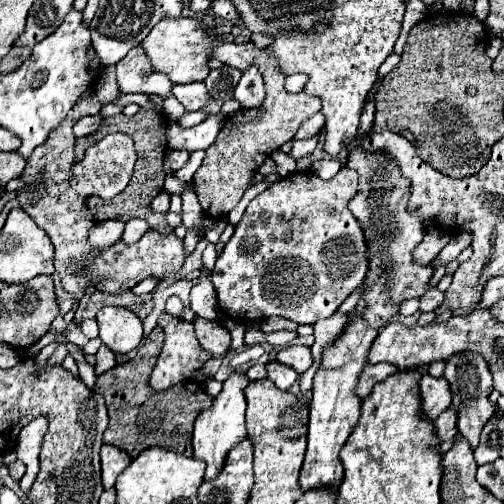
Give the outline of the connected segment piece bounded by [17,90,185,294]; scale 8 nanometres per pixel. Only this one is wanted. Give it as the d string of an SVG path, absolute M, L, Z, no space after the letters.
M91 90L79 98L79 102L71 108L69 116L49 134L47 142L33 150L27 160L27 168L21 174L25 186L17 190L19 206L41 226L51 242L55 244L55 272L61 278L61 284L71 294L83 294L89 286L107 294L121 294L137 286L147 276L157 276L161 280L171 278L179 272L185 262L183 240L179 240L173 232L145 232L143 238L135 244L125 244L121 238L105 250L93 250L87 238L79 238L75 232L79 226L95 226L95 216L87 208L89 196L99 196L109 200L123 192L131 180L133 166L137 160L133 140L127 134L109 134L95 146L91 146L81 162L73 160L75 134L73 124L81 116L99 114L101 104L97 94Z

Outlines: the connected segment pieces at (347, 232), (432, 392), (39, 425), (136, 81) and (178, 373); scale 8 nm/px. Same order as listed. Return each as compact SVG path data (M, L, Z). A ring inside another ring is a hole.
M343 166L331 180L321 180L313 172L293 172L253 198L215 262L213 286L219 308L239 322L245 322L245 318L261 322L269 316L283 316L297 324L315 324L317 318L331 316L361 286L369 266L363 230L347 208L347 202L355 194L357 172Z
M425 374L421 380L421 402L423 402L423 414L435 420L451 404L449 382L443 376L433 378L431 374Z
M39 416L31 424L27 424L17 438L17 448L15 448L17 458L27 466L27 472L19 482L25 496L29 496L31 486L39 474L39 450L41 450L41 440L45 432L47 432L47 418Z
M141 46L133 48L117 66L117 82L123 94L143 92L143 94L157 94L163 98L171 94L173 86L165 74L153 72L153 66L149 64L145 52L141 52Z
M165 312L165 314L159 316L159 326L165 332L165 346L163 346L163 350L161 350L159 358L157 358L155 370L151 374L151 388L153 390L167 390L167 388L175 386L177 382L189 378L193 370L199 370L213 356L209 356L209 352L205 352L201 348L201 344L197 342L191 322L185 322L185 320L177 318L177 316L171 316L171 314Z

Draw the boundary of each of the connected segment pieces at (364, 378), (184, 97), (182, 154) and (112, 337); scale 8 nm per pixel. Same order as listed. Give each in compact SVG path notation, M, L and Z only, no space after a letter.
M387 362L367 364L361 370L361 376L359 376L359 382L357 382L357 396L365 398L377 382L385 380L389 374L395 374L395 372L397 372L397 368L393 364L387 364Z
M193 82L193 84L175 84L173 86L173 96L185 106L187 112L193 110L203 110L209 102L209 92L203 82Z
M171 150L169 152L169 164L171 164L173 172L177 172L181 166L185 166L187 160L189 160L189 152L185 152L185 150Z
M105 306L97 314L99 338L115 354L127 354L139 346L143 338L141 320L127 308Z

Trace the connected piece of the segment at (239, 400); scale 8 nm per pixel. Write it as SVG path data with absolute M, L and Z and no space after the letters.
M233 372L223 382L223 390L213 400L213 404L207 410L203 410L195 420L193 452L195 452L195 458L201 458L207 462L205 480L217 478L217 474L221 472L221 468L225 464L225 454L229 452L229 448L233 448L247 436L247 430L245 430L245 406L247 404L245 404L245 392L243 392L247 388L247 384L249 384L249 378L245 374Z

